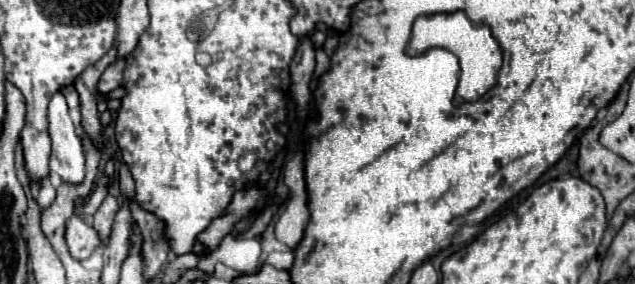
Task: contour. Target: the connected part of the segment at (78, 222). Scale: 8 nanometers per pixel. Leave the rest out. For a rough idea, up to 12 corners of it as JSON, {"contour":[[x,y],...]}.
{"contour":[[79,216],[67,222],[67,246],[77,260],[89,258],[101,236]]}

